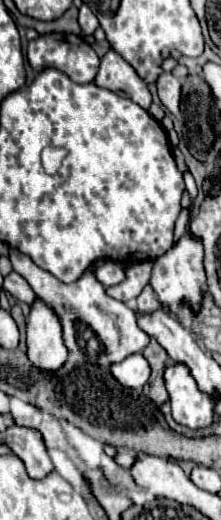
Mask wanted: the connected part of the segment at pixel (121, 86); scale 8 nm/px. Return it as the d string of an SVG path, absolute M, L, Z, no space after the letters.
M113 49L103 55L99 73L95 77L95 85L127 95L131 101L135 101L145 111L151 105L151 93L147 85L139 79L135 69Z

